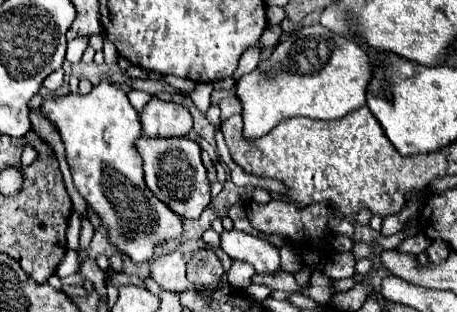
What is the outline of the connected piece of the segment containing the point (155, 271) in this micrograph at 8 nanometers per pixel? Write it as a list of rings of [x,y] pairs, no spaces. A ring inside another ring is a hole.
[[[188,240],[182,242],[174,252],[156,256],[150,262],[150,278],[156,280],[156,284],[168,292],[184,292],[194,290],[195,285],[186,278],[186,264],[192,258],[192,254],[200,248],[210,248],[202,240]]]

